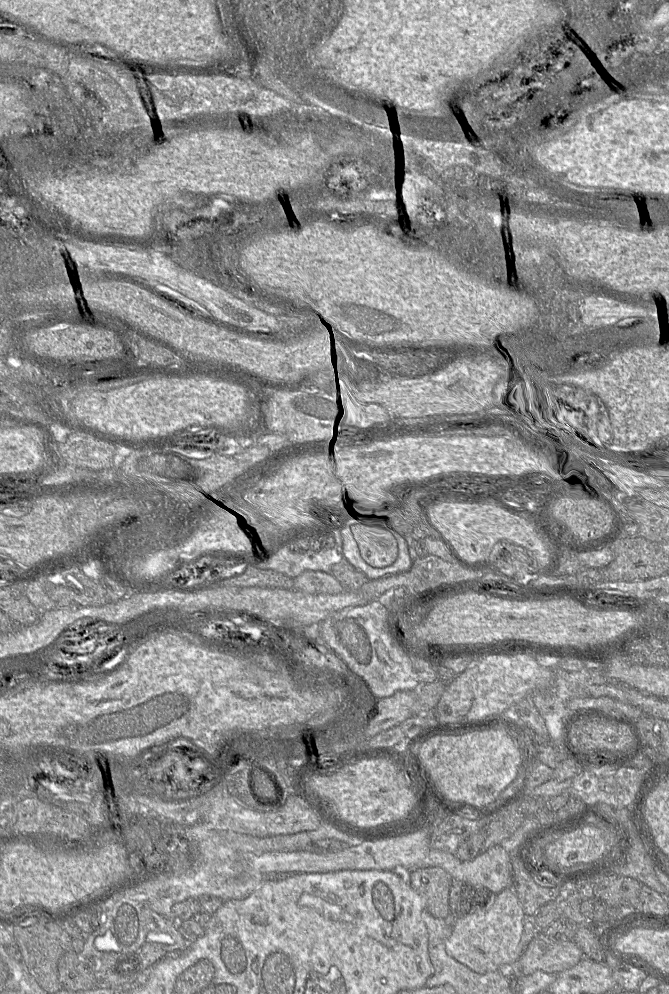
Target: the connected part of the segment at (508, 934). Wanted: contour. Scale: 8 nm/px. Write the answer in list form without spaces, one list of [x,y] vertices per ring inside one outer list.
[[[512,887],[492,896],[486,905],[451,921],[447,954],[472,971],[484,974],[513,967],[522,954],[524,912]]]

